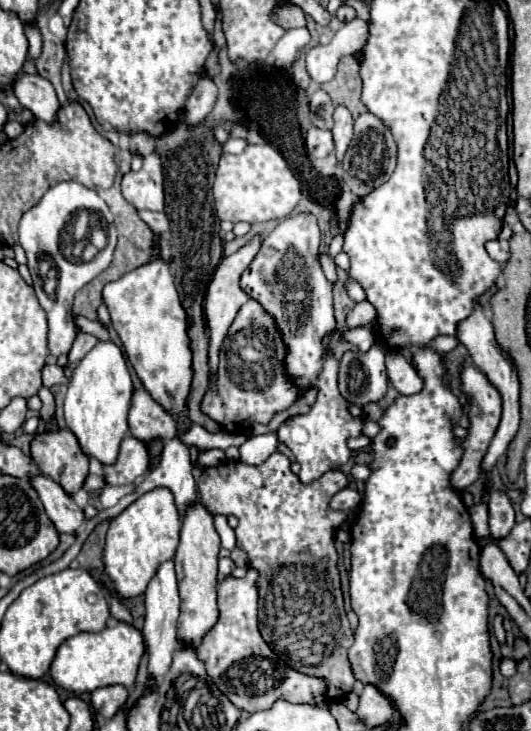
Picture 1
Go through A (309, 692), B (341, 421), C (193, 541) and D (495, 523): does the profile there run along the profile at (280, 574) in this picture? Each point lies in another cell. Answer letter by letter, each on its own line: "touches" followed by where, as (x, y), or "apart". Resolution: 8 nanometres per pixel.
A: touches (257, 614)
B: touches (317, 479)
C: touches (205, 508)
D: apart

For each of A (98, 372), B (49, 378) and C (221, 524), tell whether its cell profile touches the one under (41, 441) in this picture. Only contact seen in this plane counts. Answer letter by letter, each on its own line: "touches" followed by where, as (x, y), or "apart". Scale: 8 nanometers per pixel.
A: touches (78, 443)
B: apart
C: apart

